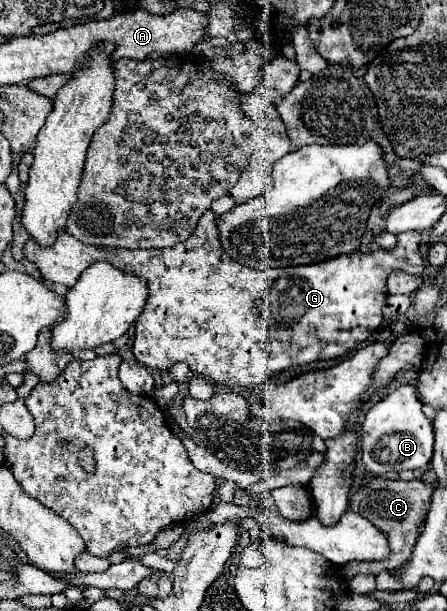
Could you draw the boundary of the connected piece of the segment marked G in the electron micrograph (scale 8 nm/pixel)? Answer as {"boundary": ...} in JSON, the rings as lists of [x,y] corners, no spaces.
{"boundary":[[[205,212],[201,218],[201,234],[191,234],[185,242],[171,248],[157,250],[125,250],[125,248],[95,248],[79,242],[67,232],[59,232],[57,242],[51,248],[39,248],[29,240],[23,248],[25,258],[29,258],[41,270],[43,278],[53,284],[63,284],[67,288],[75,286],[79,276],[95,262],[111,262],[115,268],[145,278],[149,286],[149,298],[143,312],[135,322],[135,344],[133,354],[139,364],[155,370],[169,370],[175,362],[185,362],[195,376],[201,376],[215,386],[237,386],[243,390],[261,388],[271,378],[283,374],[295,366],[307,366],[313,362],[337,360],[361,342],[365,342],[383,322],[381,310],[387,298],[387,276],[393,270],[405,270],[407,274],[423,272],[423,258],[419,254],[421,234],[405,232],[397,236],[397,246],[393,250],[377,250],[371,254],[353,252],[333,260],[325,260],[309,266],[289,266],[289,268],[269,268],[253,270],[231,260],[221,248],[215,214]]]}

